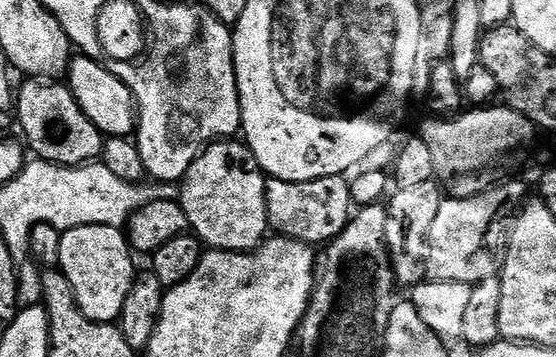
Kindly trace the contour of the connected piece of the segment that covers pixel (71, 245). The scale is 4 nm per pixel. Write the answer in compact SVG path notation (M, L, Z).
M82 225L72 227L63 232L60 237L60 266L59 270L70 281L70 289L76 298L76 304L81 313L91 323L116 323L122 313L122 305L126 305L126 293L130 293L134 276L138 268L132 264L134 252L128 246L125 232L118 227L106 225Z

